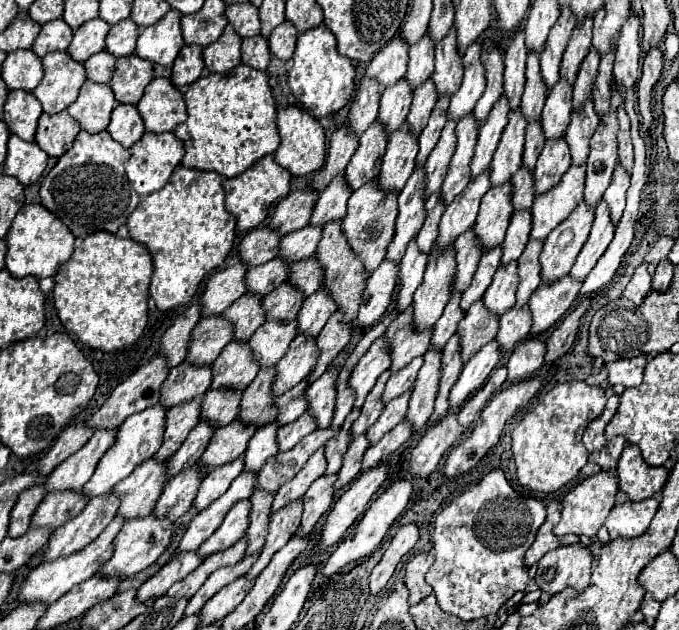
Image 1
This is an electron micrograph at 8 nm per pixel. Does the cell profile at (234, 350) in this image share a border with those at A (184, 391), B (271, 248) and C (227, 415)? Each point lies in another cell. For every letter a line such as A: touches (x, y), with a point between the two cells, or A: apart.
A: touches (211, 376)
B: apart
C: touches (225, 390)

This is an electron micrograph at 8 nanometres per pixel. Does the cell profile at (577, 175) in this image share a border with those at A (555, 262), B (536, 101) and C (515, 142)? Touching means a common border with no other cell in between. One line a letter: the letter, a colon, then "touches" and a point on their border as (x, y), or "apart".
A: touches (562, 220)
B: apart
C: apart

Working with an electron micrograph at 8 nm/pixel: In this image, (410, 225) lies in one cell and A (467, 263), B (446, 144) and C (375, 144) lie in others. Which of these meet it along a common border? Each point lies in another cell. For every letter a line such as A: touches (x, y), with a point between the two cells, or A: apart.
A: apart
B: touches (425, 183)
C: apart

